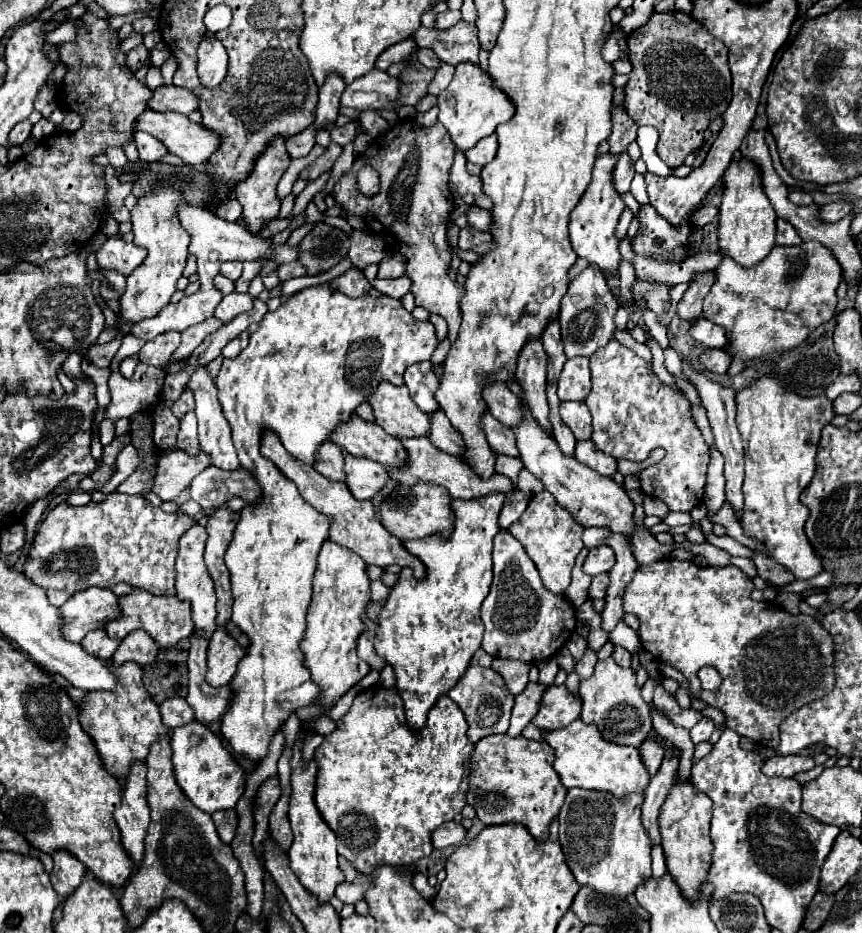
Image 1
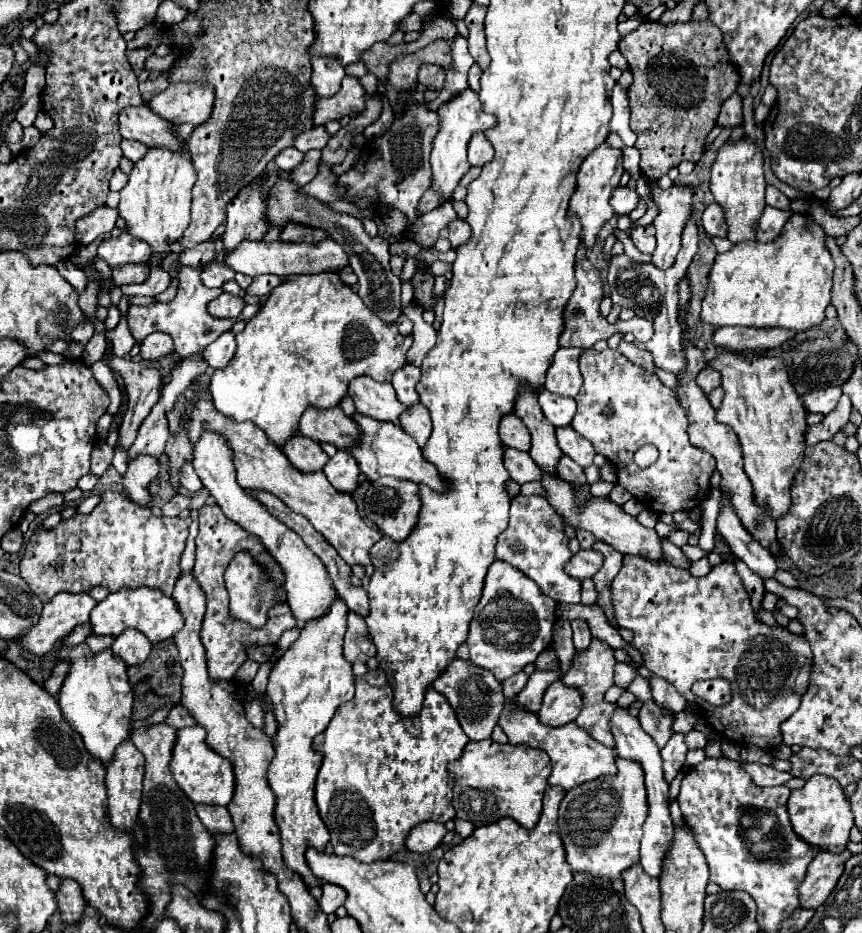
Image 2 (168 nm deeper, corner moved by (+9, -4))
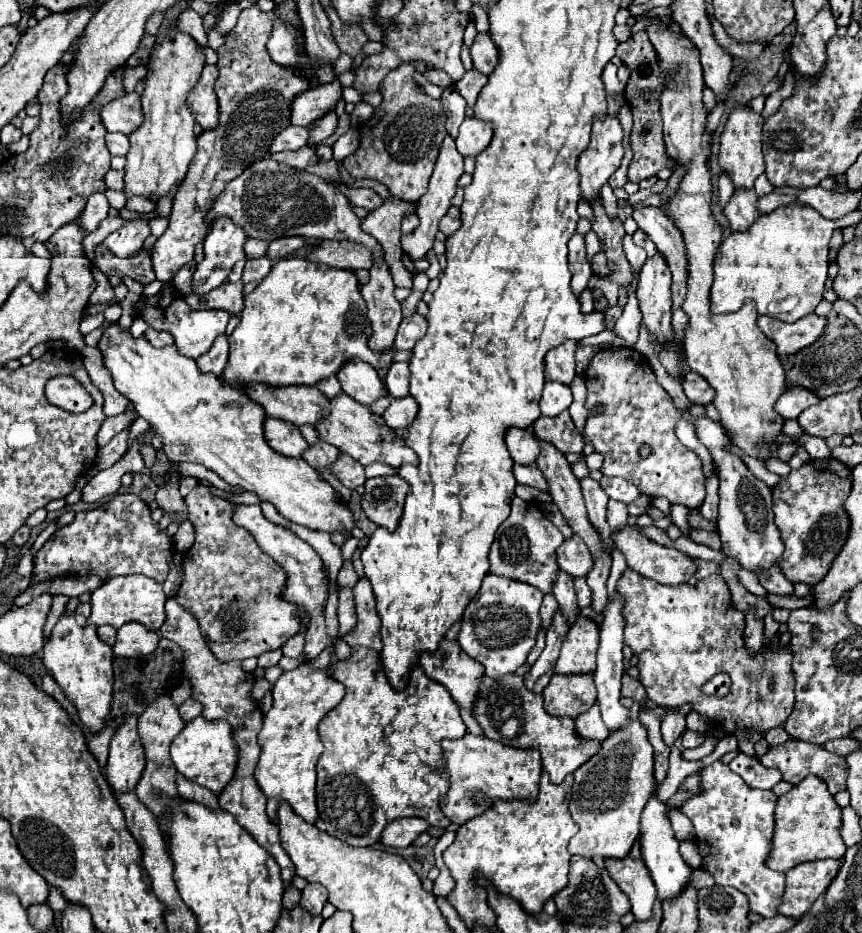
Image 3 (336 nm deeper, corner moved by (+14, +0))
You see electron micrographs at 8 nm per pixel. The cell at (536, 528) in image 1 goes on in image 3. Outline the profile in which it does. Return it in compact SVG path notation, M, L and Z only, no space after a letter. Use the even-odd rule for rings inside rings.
M515 496L511 502L511 514L499 526L499 530L495 534L495 542L491 544L489 572L527 582L527 584L539 588L543 594L551 594L553 584L559 574L559 564L557 564L557 560L553 562L553 558L555 558L555 550L561 546L561 542L563 542L561 532L543 514L541 506L537 506L535 502L525 502L519 496Z

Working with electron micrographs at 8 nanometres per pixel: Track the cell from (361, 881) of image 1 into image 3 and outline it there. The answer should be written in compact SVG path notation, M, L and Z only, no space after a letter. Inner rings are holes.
M309 884L305 890L303 890L303 898L299 902L301 908L305 908L305 912L309 914L321 914L323 906L327 902L327 890L319 884Z

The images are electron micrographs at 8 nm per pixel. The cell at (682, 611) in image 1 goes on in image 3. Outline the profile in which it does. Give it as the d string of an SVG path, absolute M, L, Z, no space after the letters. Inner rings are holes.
M627 568L617 582L617 592L625 598L623 638L625 644L639 658L637 668L641 672L641 684L645 686L649 700L669 708L691 704L693 712L709 718L715 724L715 728L723 730L725 734L735 734L737 730L751 730L751 732L765 734L767 730L785 724L785 720L789 718L795 706L795 696L793 696L795 676L793 676L791 644L785 646L777 644L775 648L767 646L761 648L757 654L749 654L743 640L745 614L733 606L729 586L719 574L711 574L699 580L697 586L689 586L689 584L667 586ZM717 672L727 672L733 680L731 692L725 698L705 696L701 692L701 686Z

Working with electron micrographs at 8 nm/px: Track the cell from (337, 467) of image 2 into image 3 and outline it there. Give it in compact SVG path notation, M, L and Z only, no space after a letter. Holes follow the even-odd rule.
M317 442L317 444L309 446L309 452L305 452L303 458L317 470L329 470L333 466L333 462L337 462L339 454L341 454L339 448L333 448L327 442Z

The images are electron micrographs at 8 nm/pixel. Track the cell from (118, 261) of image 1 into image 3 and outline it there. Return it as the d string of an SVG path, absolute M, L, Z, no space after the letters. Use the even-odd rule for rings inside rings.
M137 218L137 220L129 220L123 228L115 230L113 234L109 234L103 240L103 246L109 248L115 256L119 258L127 258L127 256L135 256L137 252L141 252L145 238L149 236L149 224L147 218Z

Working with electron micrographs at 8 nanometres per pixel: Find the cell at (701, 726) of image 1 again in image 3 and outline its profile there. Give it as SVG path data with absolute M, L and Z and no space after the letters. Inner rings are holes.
M687 730L681 740L683 740L683 746L685 748L697 748L703 742L703 734L701 732L693 732L693 730Z

